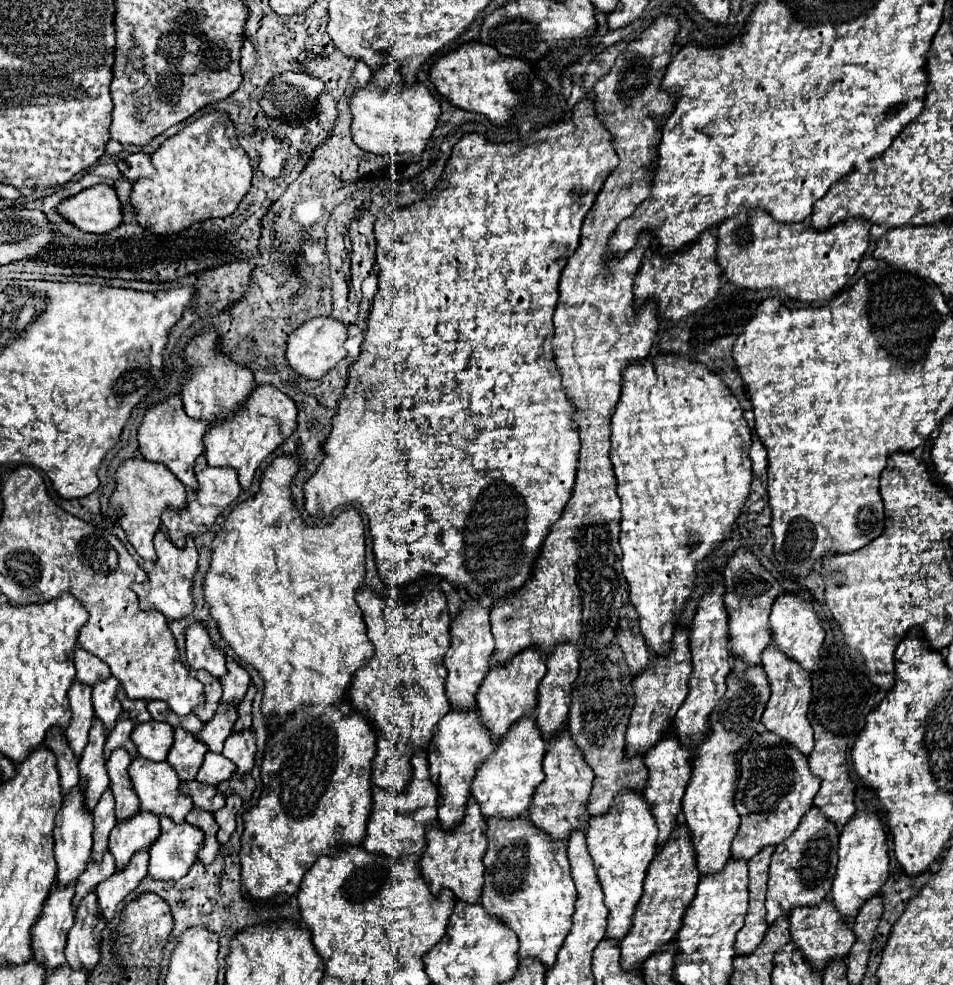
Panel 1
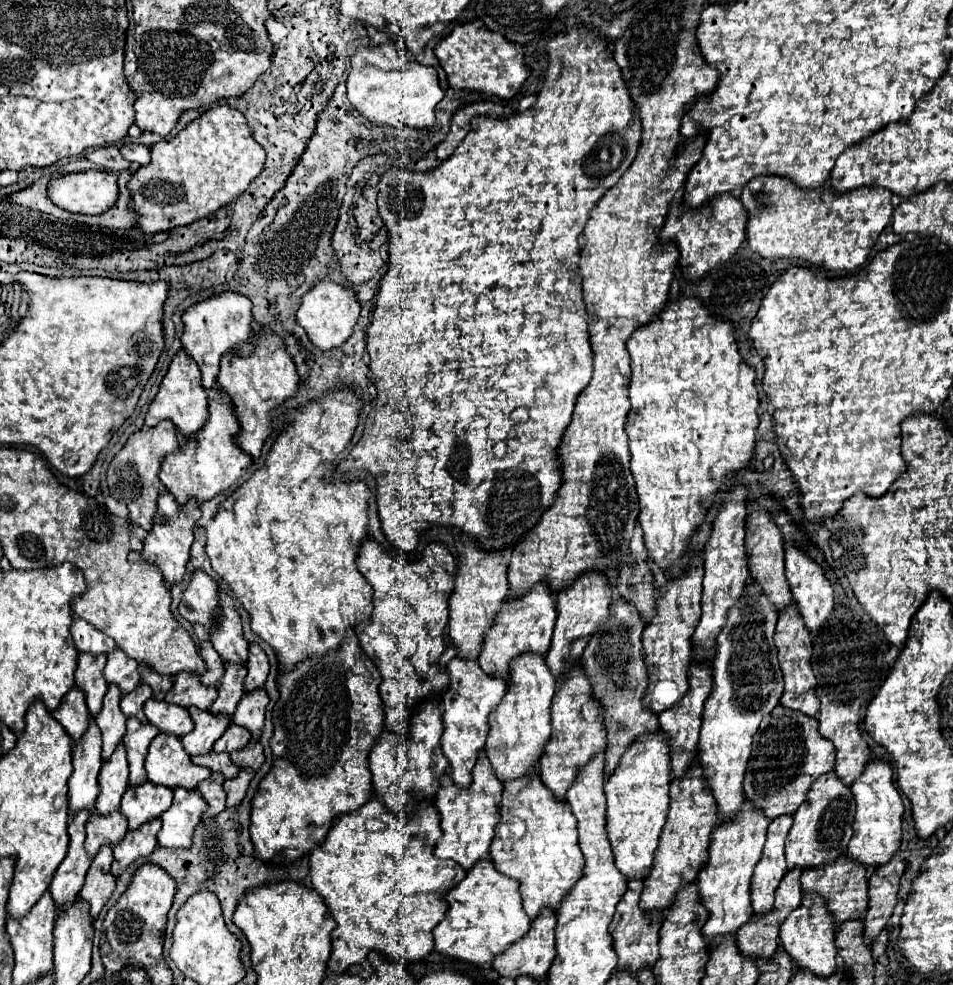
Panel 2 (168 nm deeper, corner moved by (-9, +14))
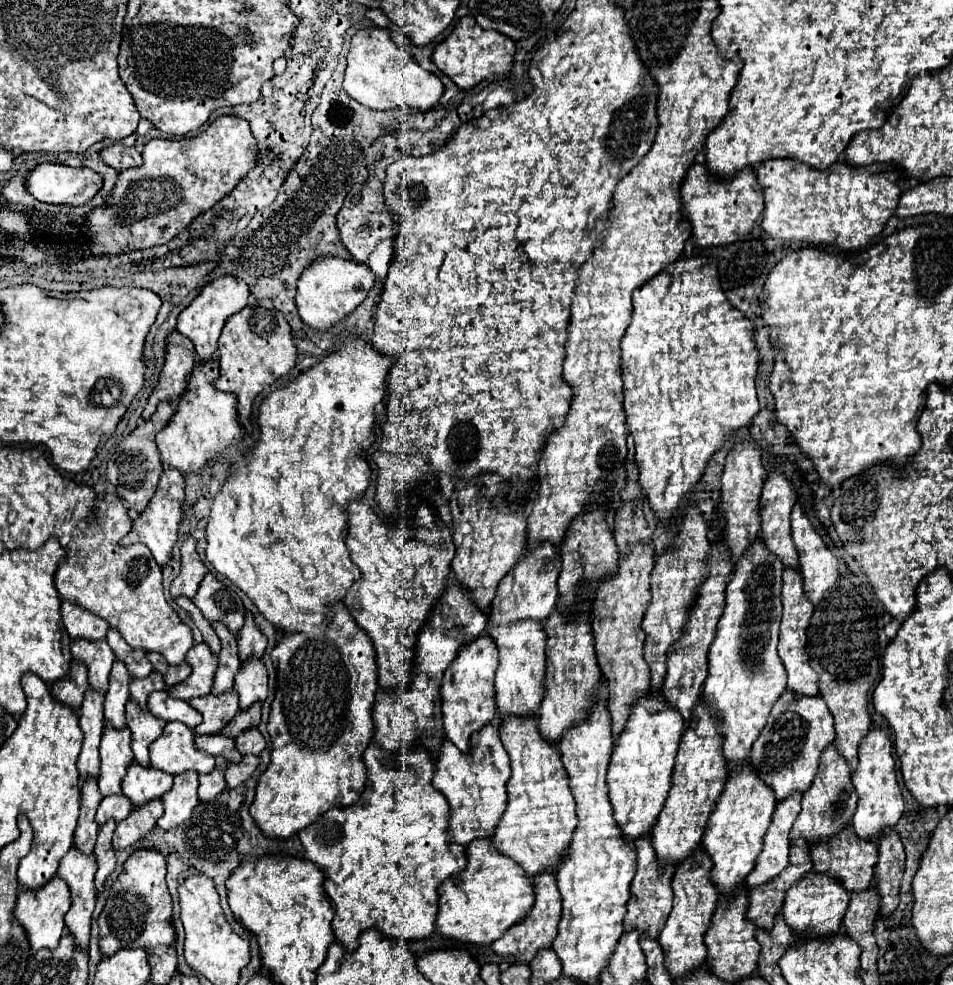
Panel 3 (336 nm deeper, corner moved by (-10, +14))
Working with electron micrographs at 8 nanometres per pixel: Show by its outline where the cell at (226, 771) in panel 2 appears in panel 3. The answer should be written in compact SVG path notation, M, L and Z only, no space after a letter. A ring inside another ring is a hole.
M212 734L212 736L204 736L204 738L196 738L194 736L194 744L198 750L204 750L212 756L224 756L228 762L240 762L242 754L234 748L234 740L232 738L224 738L222 734Z

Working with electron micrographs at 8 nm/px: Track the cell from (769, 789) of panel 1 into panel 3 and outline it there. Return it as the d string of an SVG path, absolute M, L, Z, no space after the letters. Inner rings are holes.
M784 690L784 694L772 706L772 714L768 716L762 734L754 742L754 748L750 750L750 762L756 768L756 772L764 778L764 782L772 786L776 798L782 800L796 790L806 792L810 788L818 772L820 754L832 742L834 742L834 718L828 706L824 706L824 698L820 696L808 698Z

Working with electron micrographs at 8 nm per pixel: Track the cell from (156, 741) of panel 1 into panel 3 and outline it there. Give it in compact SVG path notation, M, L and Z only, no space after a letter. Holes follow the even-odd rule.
M162 690L162 692L152 692L152 694L148 696L148 710L150 710L154 716L166 720L166 722L174 722L174 720L184 722L190 730L194 730L194 728L202 722L198 710L194 710L194 708L192 708L188 702L184 702L184 700L172 698L166 690Z

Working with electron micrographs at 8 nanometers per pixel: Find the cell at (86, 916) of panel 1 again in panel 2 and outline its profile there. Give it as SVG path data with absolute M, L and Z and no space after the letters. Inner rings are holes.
M103 846L99 854L93 858L91 868L87 870L87 880L83 884L83 890L79 892L81 900L89 904L89 916L95 920L101 912L101 908L107 904L115 890L115 878L111 876L111 862L113 852L109 846Z

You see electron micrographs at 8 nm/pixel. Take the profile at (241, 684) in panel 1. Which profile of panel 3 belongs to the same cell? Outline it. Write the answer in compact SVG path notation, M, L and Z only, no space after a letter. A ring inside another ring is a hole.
M210 572L204 576L204 582L200 582L192 602L202 610L206 620L226 624L232 634L238 634L244 624L244 606L238 592Z

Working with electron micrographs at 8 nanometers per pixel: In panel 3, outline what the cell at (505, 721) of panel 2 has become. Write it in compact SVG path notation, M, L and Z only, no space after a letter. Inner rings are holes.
M516 622L516 626L496 626L488 634L498 652L500 666L496 670L496 702L498 714L532 716L544 698L544 670L546 670L546 634L542 622Z

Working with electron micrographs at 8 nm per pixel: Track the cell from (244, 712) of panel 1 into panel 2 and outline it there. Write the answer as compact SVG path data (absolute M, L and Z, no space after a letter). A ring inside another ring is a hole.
M249 646L249 662L247 662L247 678L245 678L245 692L251 694L253 690L259 690L265 686L269 674L269 660L265 652L257 646Z

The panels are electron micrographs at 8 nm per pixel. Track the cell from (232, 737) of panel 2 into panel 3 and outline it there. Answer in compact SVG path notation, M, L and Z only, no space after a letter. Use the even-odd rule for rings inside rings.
M258 702L258 706L250 706L250 710L240 710L236 714L236 718L232 718L232 722L228 722L228 726L224 726L222 734L236 738L242 730L258 726L260 724L260 710L262 710L262 702Z

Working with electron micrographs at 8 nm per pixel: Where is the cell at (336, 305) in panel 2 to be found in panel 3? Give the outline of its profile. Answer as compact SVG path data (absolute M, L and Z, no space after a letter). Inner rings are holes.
M336 256L318 258L318 262L306 266L304 274L298 278L298 286L296 286L298 314L308 326L316 330L326 330L338 324L356 306L360 306L368 290L376 284L376 280L378 280L376 274L364 264L336 258Z

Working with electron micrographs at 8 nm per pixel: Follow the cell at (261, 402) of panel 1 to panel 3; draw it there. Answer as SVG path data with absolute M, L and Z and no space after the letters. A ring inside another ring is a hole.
M250 298L250 304L228 318L224 324L222 336L218 340L220 352L220 376L214 380L214 386L222 392L232 392L238 400L238 418L242 426L250 432L250 414L254 398L264 390L266 384L272 384L276 378L288 374L296 364L296 348L292 344L290 326L284 320L284 314L272 306L272 300L264 298L256 302Z

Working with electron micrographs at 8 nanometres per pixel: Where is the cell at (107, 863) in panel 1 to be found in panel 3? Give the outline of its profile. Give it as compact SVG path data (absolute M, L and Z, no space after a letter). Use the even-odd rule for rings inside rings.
M112 794L108 798L102 798L98 812L96 812L96 822L102 826L108 818L120 822L124 820L132 810L132 804L128 802L128 798L124 798L124 794Z

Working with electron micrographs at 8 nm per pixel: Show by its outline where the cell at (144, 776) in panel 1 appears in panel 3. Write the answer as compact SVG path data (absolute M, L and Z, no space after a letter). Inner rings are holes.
M168 722L160 738L150 744L150 764L172 776L186 770L208 774L214 768L214 758L194 748L194 734L182 722Z

